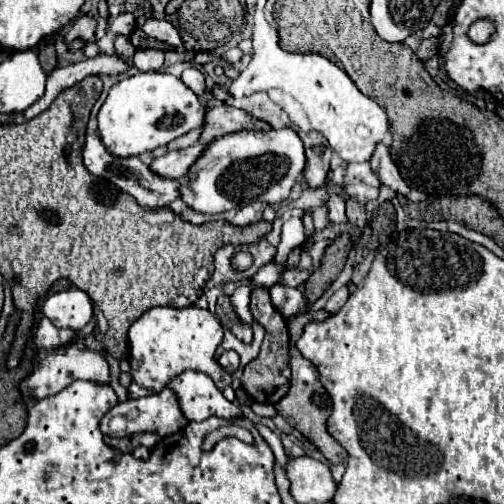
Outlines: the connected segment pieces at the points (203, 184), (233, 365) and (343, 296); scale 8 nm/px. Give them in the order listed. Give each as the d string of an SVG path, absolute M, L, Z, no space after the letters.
M293 129L247 131L215 139L189 169L189 181L181 187L181 199L201 213L239 209L253 201L281 203L305 167L305 151Z
M223 351L223 355L219 357L219 363L225 371L233 373L239 367L239 355L235 351Z
M341 287L339 291L335 291L333 295L331 295L331 299L327 301L327 305L325 305L325 309L329 311L329 313L333 313L333 311L337 311L345 301L347 301L347 297L349 297L349 289L347 287Z

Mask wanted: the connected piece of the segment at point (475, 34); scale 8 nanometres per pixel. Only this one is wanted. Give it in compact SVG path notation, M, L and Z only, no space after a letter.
M475 21L475 25L471 25L471 29L469 29L469 37L471 37L473 41L479 41L479 43L487 41L487 37L489 37L491 33L493 33L491 21Z

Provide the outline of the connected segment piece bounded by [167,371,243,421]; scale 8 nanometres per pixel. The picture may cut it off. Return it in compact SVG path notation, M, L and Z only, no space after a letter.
M187 371L175 377L167 387L175 389L179 397L179 407L183 409L189 421L205 421L211 415L223 419L239 419L243 417L241 409L227 401L223 393L215 387L213 379L205 373Z

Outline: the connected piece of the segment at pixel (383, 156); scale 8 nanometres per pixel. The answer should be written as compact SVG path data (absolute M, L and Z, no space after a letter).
M379 143L379 149L375 149L375 153L373 153L373 157L371 157L371 169L373 169L373 173L379 177L379 181L385 185L385 187L389 187L389 189L393 189L395 193L399 193L399 195L409 195L409 185L401 179L401 175L399 175L399 169L397 169L397 165L393 163L393 159L391 159L391 155L389 155L389 147L385 147L383 143Z

